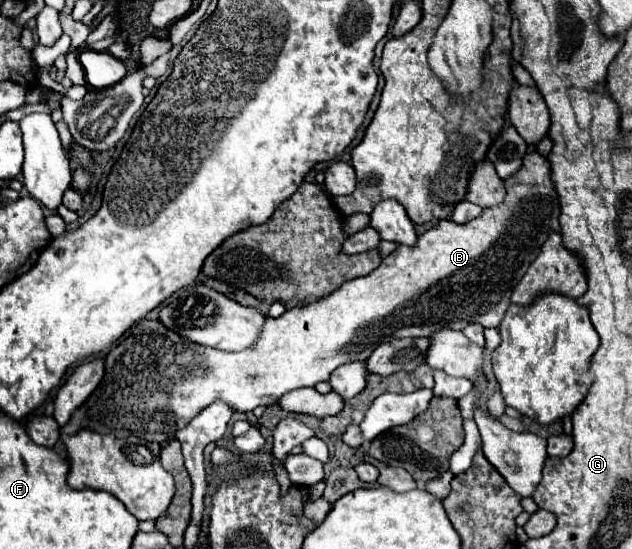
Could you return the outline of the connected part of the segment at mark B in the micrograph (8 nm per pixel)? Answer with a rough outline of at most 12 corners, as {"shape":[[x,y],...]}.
{"shape":[[538,152],[506,198],[220,352],[140,320],[62,428],[164,444],[216,400],[316,386],[388,338],[498,328],[560,232]]}

